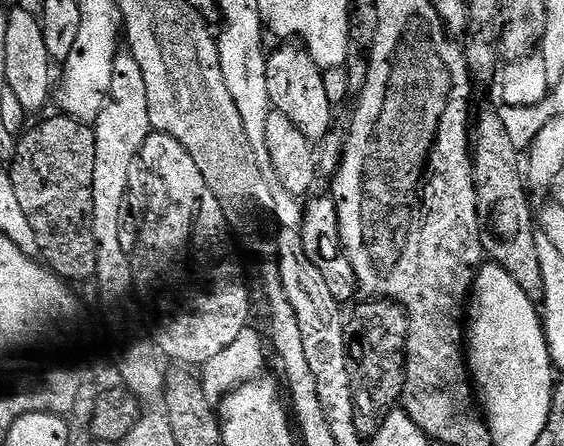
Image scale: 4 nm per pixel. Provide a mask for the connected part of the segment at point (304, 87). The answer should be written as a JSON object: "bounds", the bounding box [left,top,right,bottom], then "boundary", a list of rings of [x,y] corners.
{"bounds":[267,46,333,142],"boundary":[[[302,46],[295,48],[279,48],[273,51],[267,58],[267,81],[269,82],[269,98],[271,107],[276,112],[285,114],[305,138],[312,142],[322,142],[327,133],[332,131],[331,112],[333,105],[325,94],[325,82],[323,81],[323,69],[313,62],[313,58]]]}

